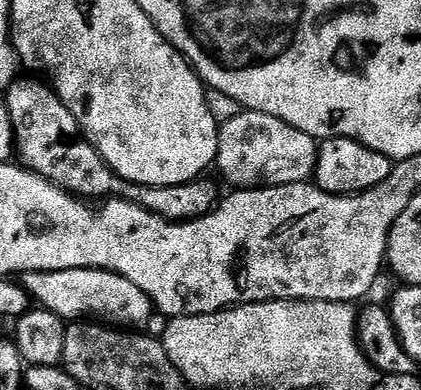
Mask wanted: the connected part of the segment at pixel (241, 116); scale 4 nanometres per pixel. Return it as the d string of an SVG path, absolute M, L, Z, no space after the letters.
M241 111L233 119L222 122L219 130L220 169L235 187L268 185L302 185L310 182L319 163L320 142L297 131L289 123L273 115Z

